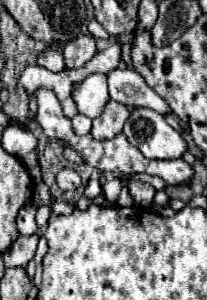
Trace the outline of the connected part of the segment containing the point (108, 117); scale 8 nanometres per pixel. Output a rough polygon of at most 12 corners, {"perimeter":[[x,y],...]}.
{"perimeter":[[111,100],[93,120],[95,140],[115,138],[129,110]]}

